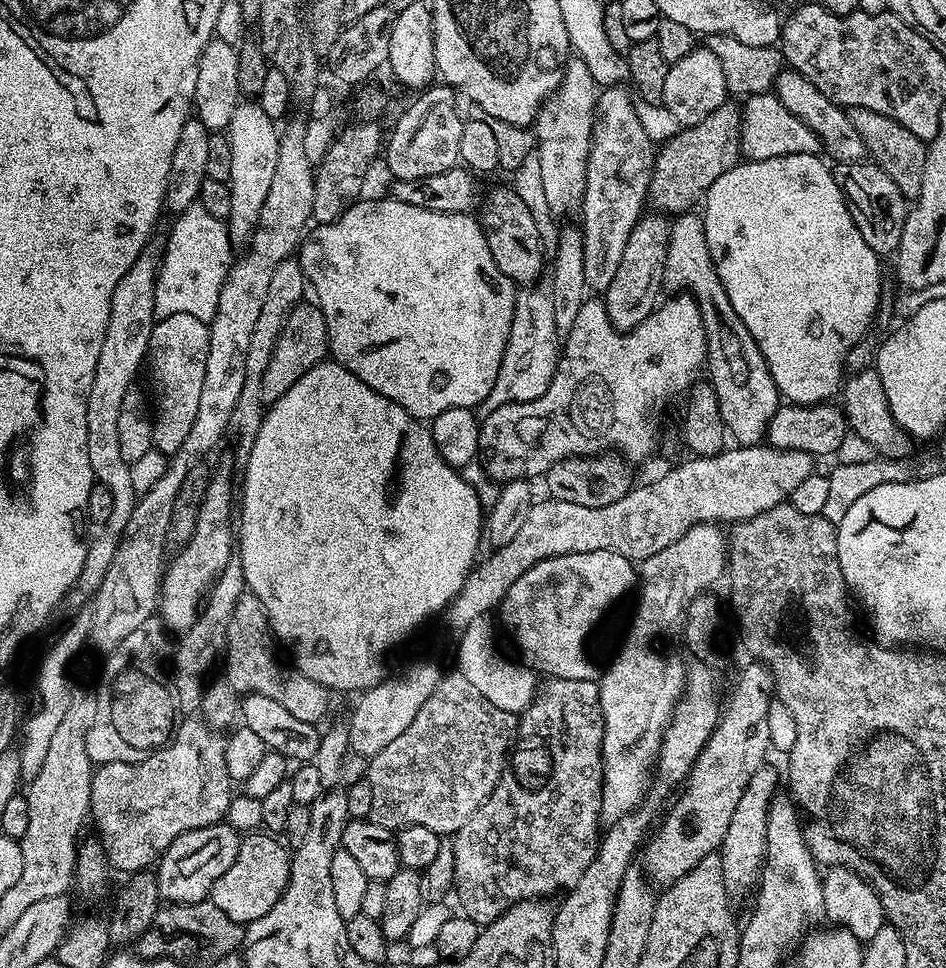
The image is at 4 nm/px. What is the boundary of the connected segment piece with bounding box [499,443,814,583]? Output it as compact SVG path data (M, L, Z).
M763 443L732 446L732 449L729 447L716 456L693 455L685 464L670 469L657 480L652 480L649 484L637 483L626 494L626 498L618 498L618 502L610 502L610 506L578 506L574 502L562 502L561 499L548 496L533 503L519 533L509 544L499 548L502 552L502 564L506 568L508 580L514 583L538 562L568 553L586 554L594 550L606 550L622 554L633 562L643 562L671 543L677 543L692 524L719 522L724 526L732 526L785 503L794 489L802 483L802 478L813 475L812 464L814 458L802 450L778 450Z

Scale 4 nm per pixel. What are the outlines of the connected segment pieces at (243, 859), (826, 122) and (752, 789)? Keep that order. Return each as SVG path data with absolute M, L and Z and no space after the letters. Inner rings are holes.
M248 834L241 839L238 858L230 865L230 870L218 878L212 887L211 899L218 910L223 910L234 922L242 925L254 923L262 918L282 898L290 878L292 858L289 849L283 843L279 844L272 834Z
M781 72L774 85L774 94L782 102L782 106L786 106L790 114L794 114L794 118L802 118L802 122L806 122L806 126L810 126L810 130L818 134L823 155L829 161L849 164L864 160L868 156L866 146L858 130L850 122L847 111L830 102L830 98L826 98L826 94L822 94L822 90L818 90L818 86L814 86L814 82L810 82L810 78L806 78L801 72Z
M769 766L760 767L751 776L743 794L734 808L728 832L718 851L722 858L722 876L729 895L736 896L757 883L763 865L766 844L766 818L769 806L777 793L777 774Z

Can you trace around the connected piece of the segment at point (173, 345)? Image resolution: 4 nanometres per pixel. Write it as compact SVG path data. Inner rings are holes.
M170 314L170 318L157 319L152 327L146 357L146 372L152 375L152 396L156 399L151 417L152 446L167 457L174 456L186 441L197 417L202 382L206 379L210 336L209 325L190 314Z

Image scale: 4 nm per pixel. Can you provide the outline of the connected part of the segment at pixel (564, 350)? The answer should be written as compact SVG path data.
M672 294L669 297L668 301L665 302L664 300L637 328L626 332L620 332L611 324L610 318L607 317L607 310L603 299L585 299L582 310L578 310L578 314L574 318L574 326L563 337L562 347L560 349L560 361L556 364L554 378L550 378L550 386L546 386L546 394L542 394L530 402L514 402L506 406L498 406L498 410L487 413L481 419L478 464L484 467L485 474L492 480L500 480L499 483L501 485L506 485L512 480L527 481L536 472L536 456L545 456L545 461L551 462L553 460L561 460L562 458L570 458L571 456L599 456L601 453L607 453L611 450L628 462L646 459L655 450L656 435L660 432L660 424L656 421L656 408L662 407L667 402L668 396L683 397L701 375L708 358L706 330L702 324L702 314L698 310L696 299L690 294Z

